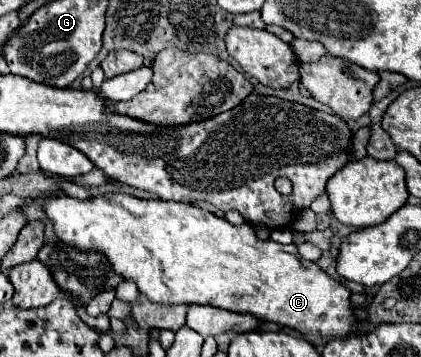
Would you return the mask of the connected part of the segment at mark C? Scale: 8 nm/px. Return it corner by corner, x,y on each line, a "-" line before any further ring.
105,193
105,195
99,195
99,197
91,197
91,199
73,199
73,197
51,197
45,205
43,205
43,211
47,215
47,219
53,223
53,231
55,231
55,237
57,241
81,251
81,253
101,253
107,257
107,261
111,263
113,271
117,275
121,275
123,279
127,281
133,281
137,287
139,287
139,293
145,295
149,301
153,303
163,303
163,305
193,305
193,301
197,305
211,305
211,307
219,307
219,309
227,309
227,311
243,311
243,313
251,313
259,319
265,319
265,321
275,321
283,327
291,327
291,329
297,329
301,331
303,335
323,335
327,339
331,337
347,337
353,329
355,329
355,319
353,319
353,311
349,307
349,295
351,291
343,287
343,283
337,283
333,281
325,271
321,271
315,263
311,261
303,261
297,253
297,247
295,245
281,245
281,243
275,243
271,239
263,241
257,237
255,229
249,225
249,223
243,223
243,225
231,225
227,223
225,219
197,207
197,205
185,205
185,203
173,203
173,201
161,201
161,199
137,199
133,195
125,195
125,193

